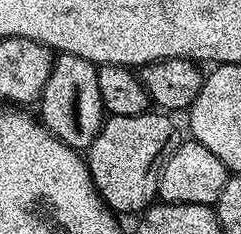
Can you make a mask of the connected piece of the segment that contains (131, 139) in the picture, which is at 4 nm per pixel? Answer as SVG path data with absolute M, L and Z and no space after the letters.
M148 109L133 117L113 115L104 118L102 129L91 142L91 146L86 148L87 168L95 183L95 190L103 196L104 203L120 216L138 216L159 199L159 178L169 157L179 148L181 142L179 131L171 119L174 118L170 114L160 113L155 109Z

